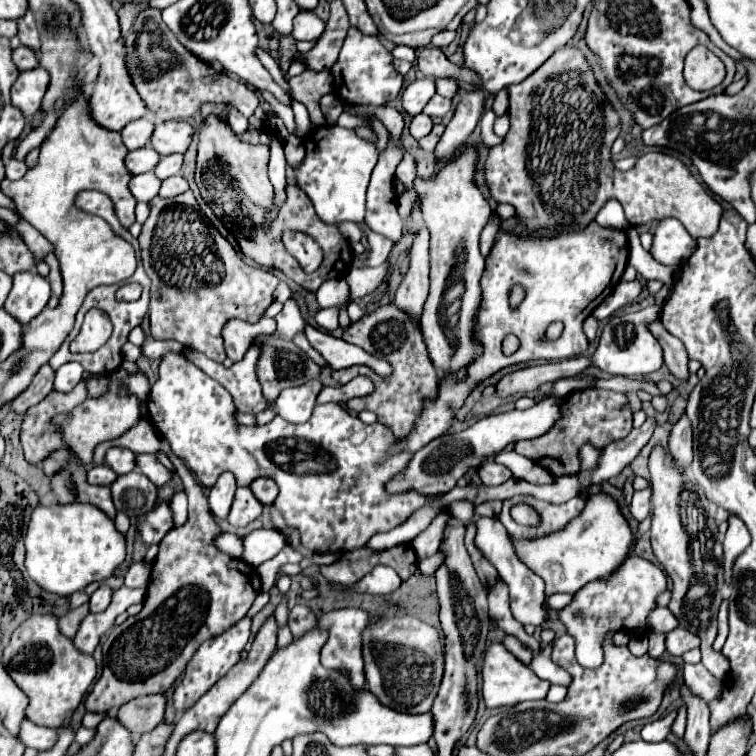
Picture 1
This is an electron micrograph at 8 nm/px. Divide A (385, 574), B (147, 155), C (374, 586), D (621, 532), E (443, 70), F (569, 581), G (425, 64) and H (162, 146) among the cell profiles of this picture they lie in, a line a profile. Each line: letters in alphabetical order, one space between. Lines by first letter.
A C
B
D F
E G
H

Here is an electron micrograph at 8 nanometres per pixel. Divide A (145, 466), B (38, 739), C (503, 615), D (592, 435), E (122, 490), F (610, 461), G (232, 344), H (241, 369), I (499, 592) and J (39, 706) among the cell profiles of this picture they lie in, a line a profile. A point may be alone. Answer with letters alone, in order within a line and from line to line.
A
B
C I
D
E
F
G
H
J

